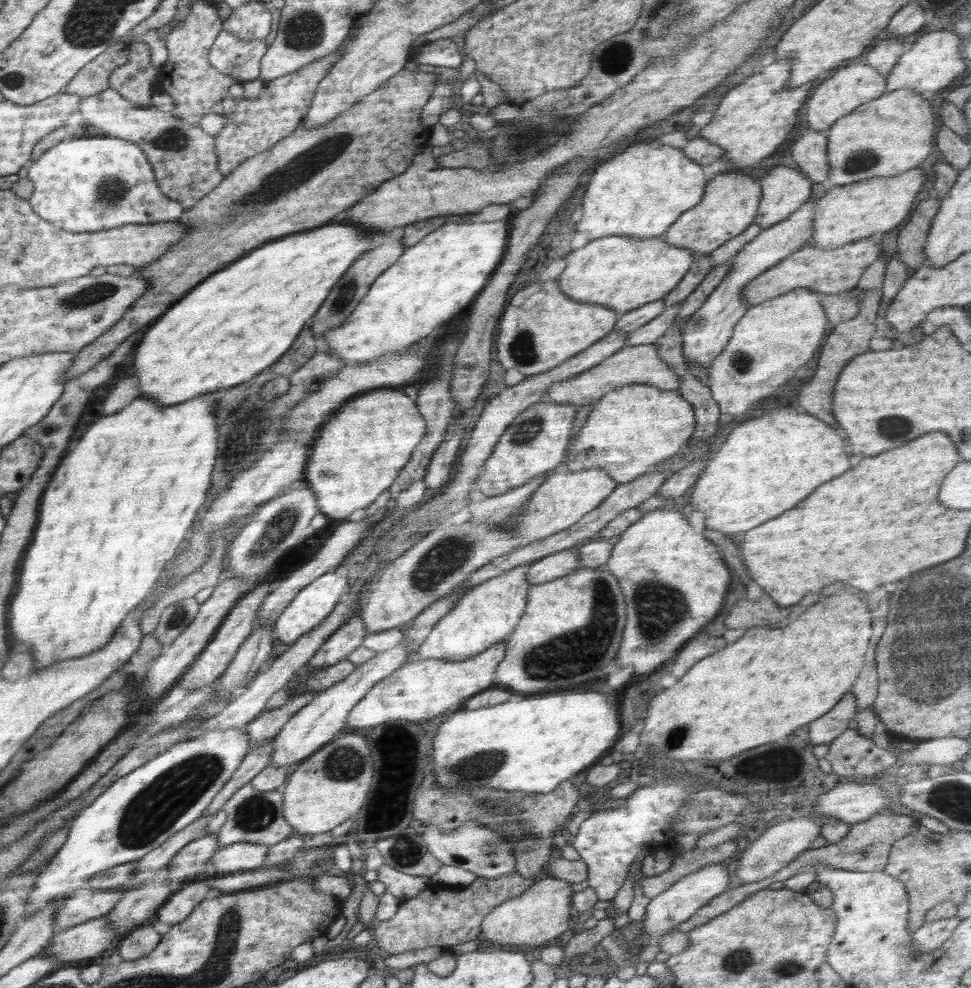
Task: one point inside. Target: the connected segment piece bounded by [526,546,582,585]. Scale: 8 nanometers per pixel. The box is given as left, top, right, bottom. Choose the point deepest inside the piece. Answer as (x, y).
(552, 567)

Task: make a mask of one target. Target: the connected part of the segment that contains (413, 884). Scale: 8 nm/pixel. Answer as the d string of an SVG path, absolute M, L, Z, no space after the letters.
M386 865L377 868L377 871L376 880L382 882L386 886L386 891L393 894L399 901L418 896L429 882L429 877L402 874L395 868Z

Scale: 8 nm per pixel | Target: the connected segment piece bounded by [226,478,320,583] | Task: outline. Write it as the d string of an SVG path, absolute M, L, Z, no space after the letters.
M304 478L300 481L302 482L299 488L285 491L262 504L259 510L250 516L250 520L235 533L228 542L226 575L242 578L246 583L254 581L254 578L264 576L282 554L297 544L302 530L309 525L312 517L320 512L315 492L309 488Z

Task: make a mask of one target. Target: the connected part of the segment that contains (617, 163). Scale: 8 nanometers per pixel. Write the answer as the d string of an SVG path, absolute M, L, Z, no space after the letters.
M656 140L634 144L596 167L584 193L584 214L575 231L588 232L590 240L610 235L662 236L684 212L696 207L709 183L703 166L684 156L682 149L654 147Z

